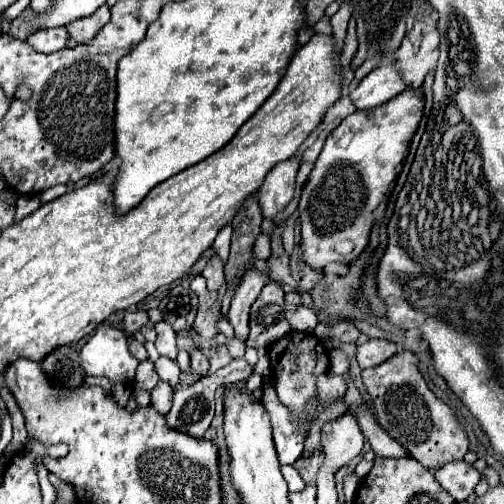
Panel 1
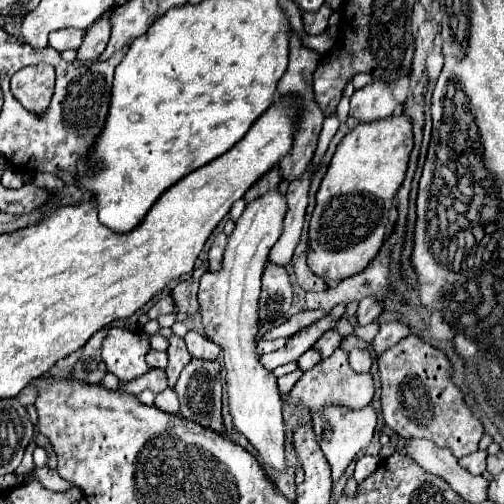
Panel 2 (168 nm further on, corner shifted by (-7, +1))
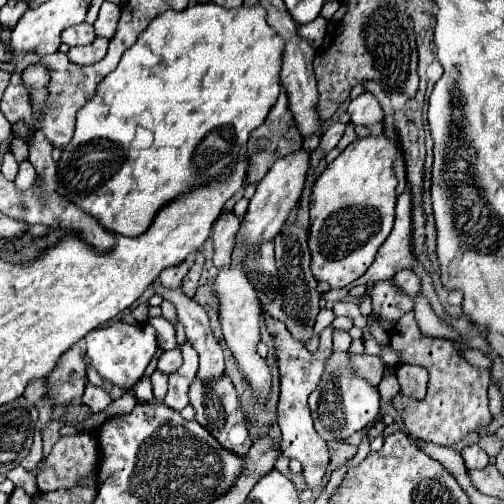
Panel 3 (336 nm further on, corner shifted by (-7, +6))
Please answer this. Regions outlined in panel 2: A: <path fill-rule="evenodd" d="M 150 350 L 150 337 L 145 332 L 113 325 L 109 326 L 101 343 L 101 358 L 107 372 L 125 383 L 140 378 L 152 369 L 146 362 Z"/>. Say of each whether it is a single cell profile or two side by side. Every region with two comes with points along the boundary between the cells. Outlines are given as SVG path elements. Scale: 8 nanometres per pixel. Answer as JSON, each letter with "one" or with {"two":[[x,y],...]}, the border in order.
{"A":"one"}

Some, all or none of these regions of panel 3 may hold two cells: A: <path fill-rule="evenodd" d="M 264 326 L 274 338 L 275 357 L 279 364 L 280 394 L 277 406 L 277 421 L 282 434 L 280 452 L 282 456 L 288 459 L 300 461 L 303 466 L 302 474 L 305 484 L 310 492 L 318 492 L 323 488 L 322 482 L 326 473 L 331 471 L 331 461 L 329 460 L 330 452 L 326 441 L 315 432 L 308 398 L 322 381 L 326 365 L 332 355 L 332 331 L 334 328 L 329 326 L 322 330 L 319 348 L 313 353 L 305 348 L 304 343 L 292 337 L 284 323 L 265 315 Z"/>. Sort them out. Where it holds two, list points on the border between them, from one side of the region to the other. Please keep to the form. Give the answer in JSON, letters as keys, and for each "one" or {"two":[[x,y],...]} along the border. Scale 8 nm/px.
{"A":"one"}

